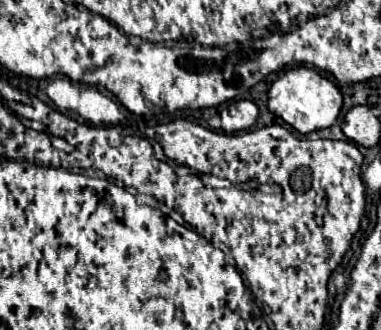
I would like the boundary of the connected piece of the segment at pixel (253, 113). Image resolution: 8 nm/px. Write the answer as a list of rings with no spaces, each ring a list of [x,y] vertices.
[[[237,100],[231,106],[227,106],[225,110],[221,110],[219,116],[221,116],[223,132],[233,134],[233,132],[251,128],[257,122],[259,110],[257,110],[257,104],[251,100]]]

